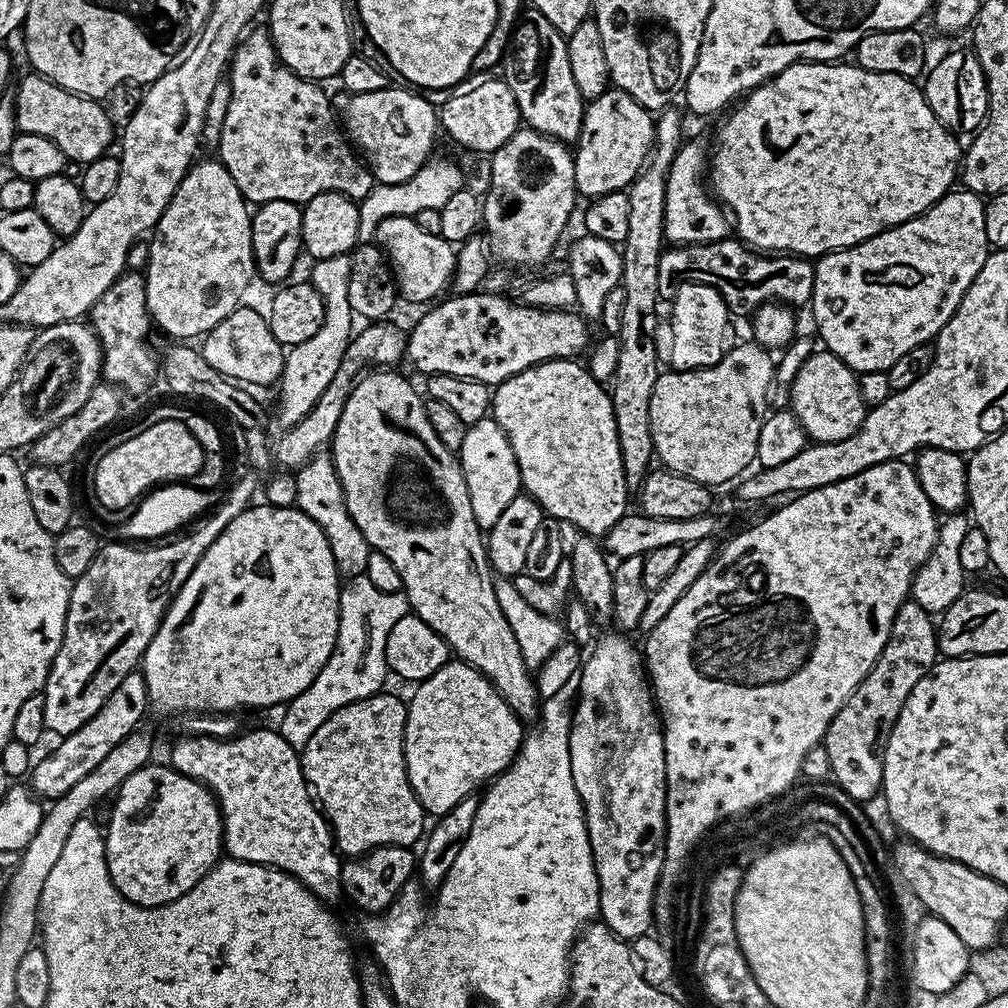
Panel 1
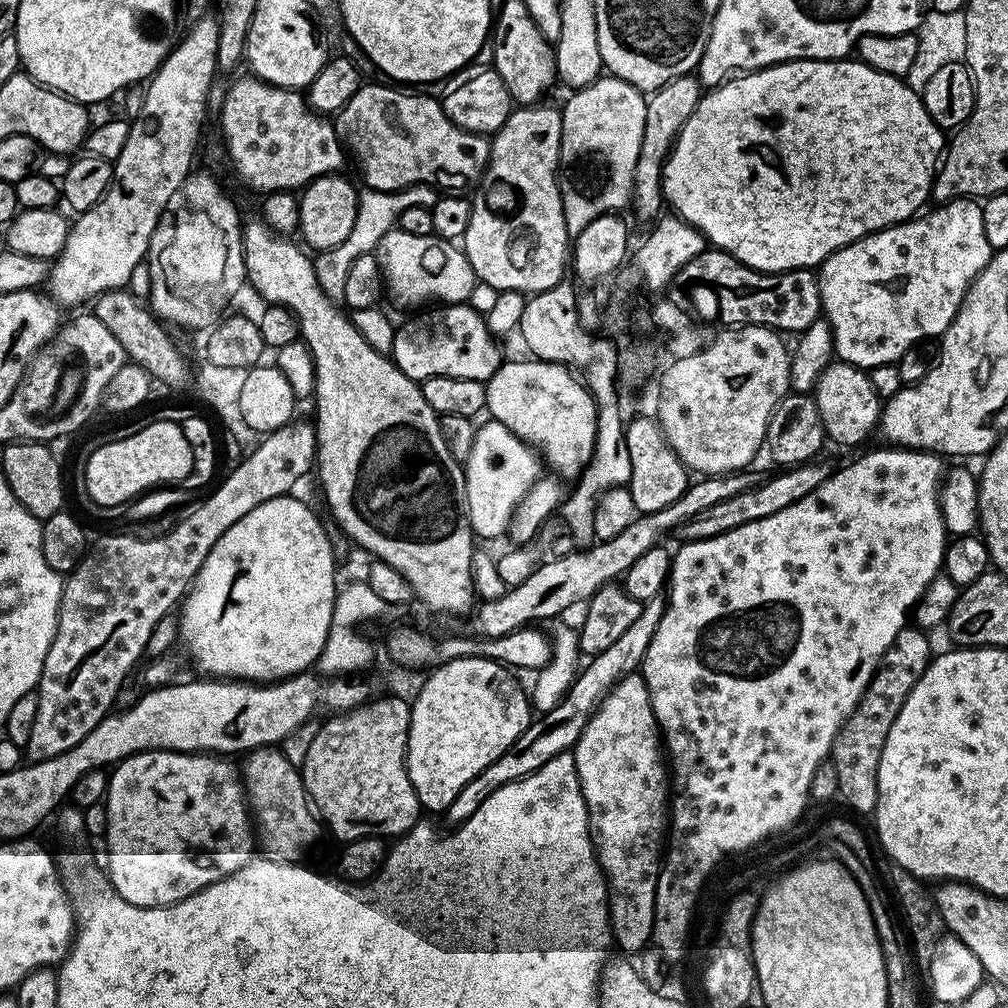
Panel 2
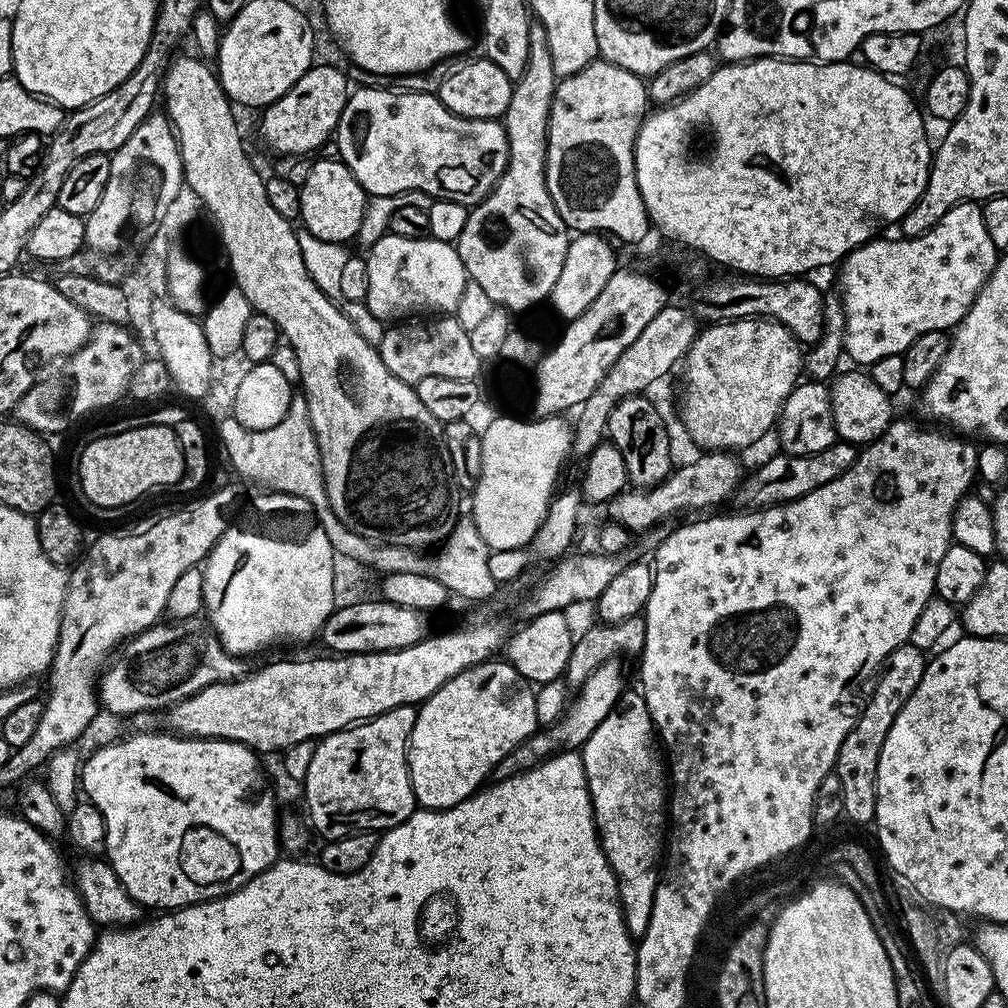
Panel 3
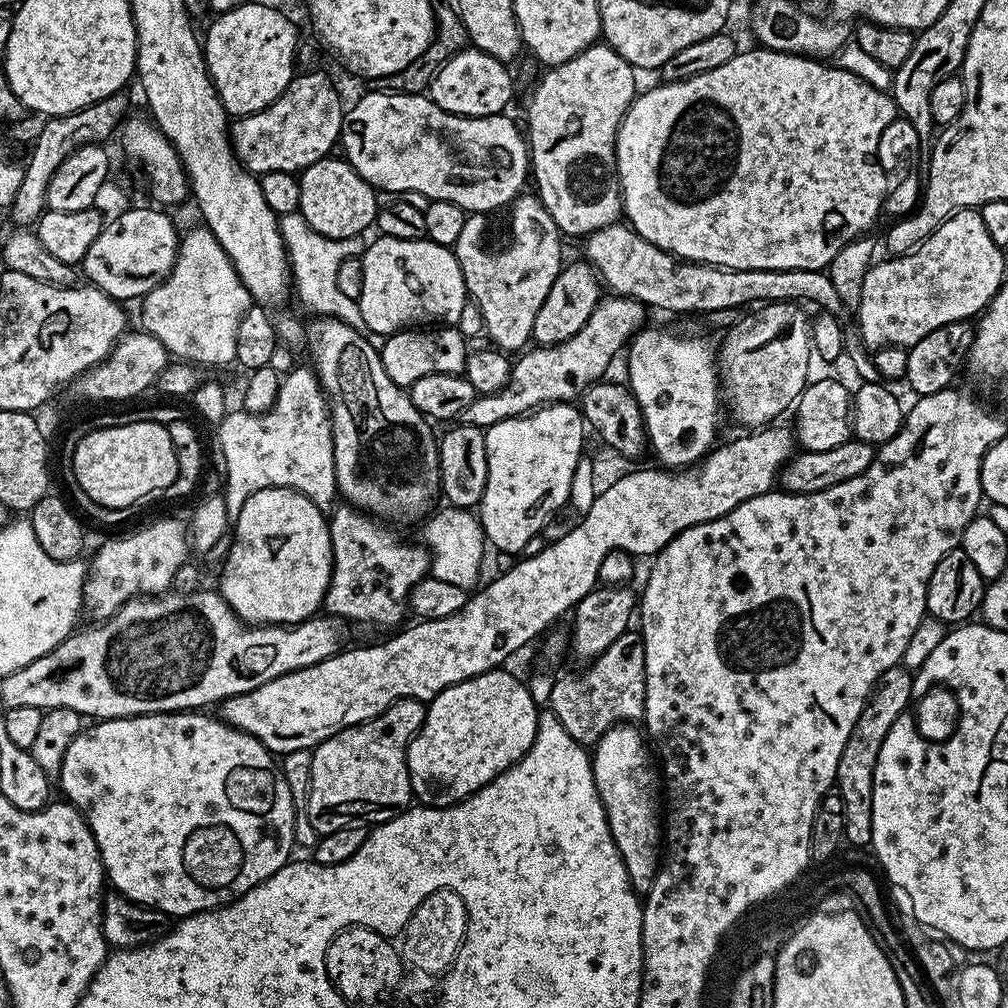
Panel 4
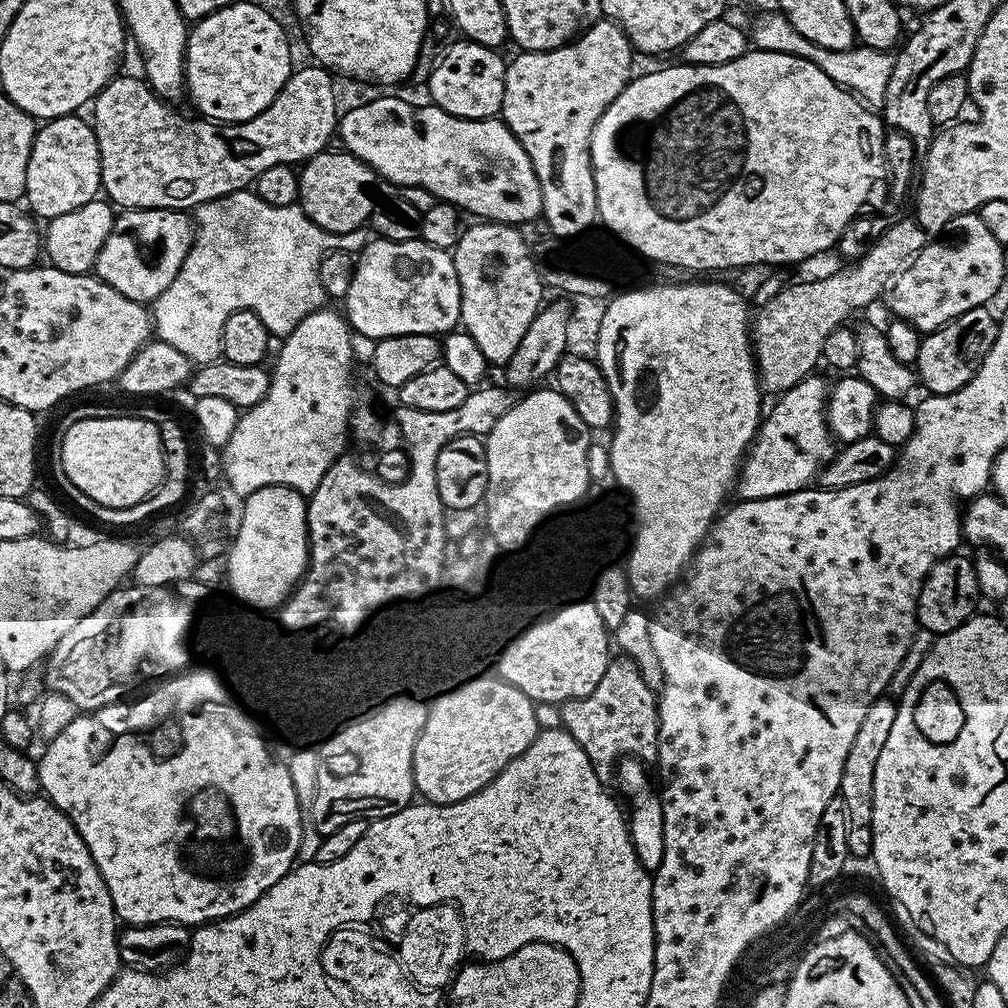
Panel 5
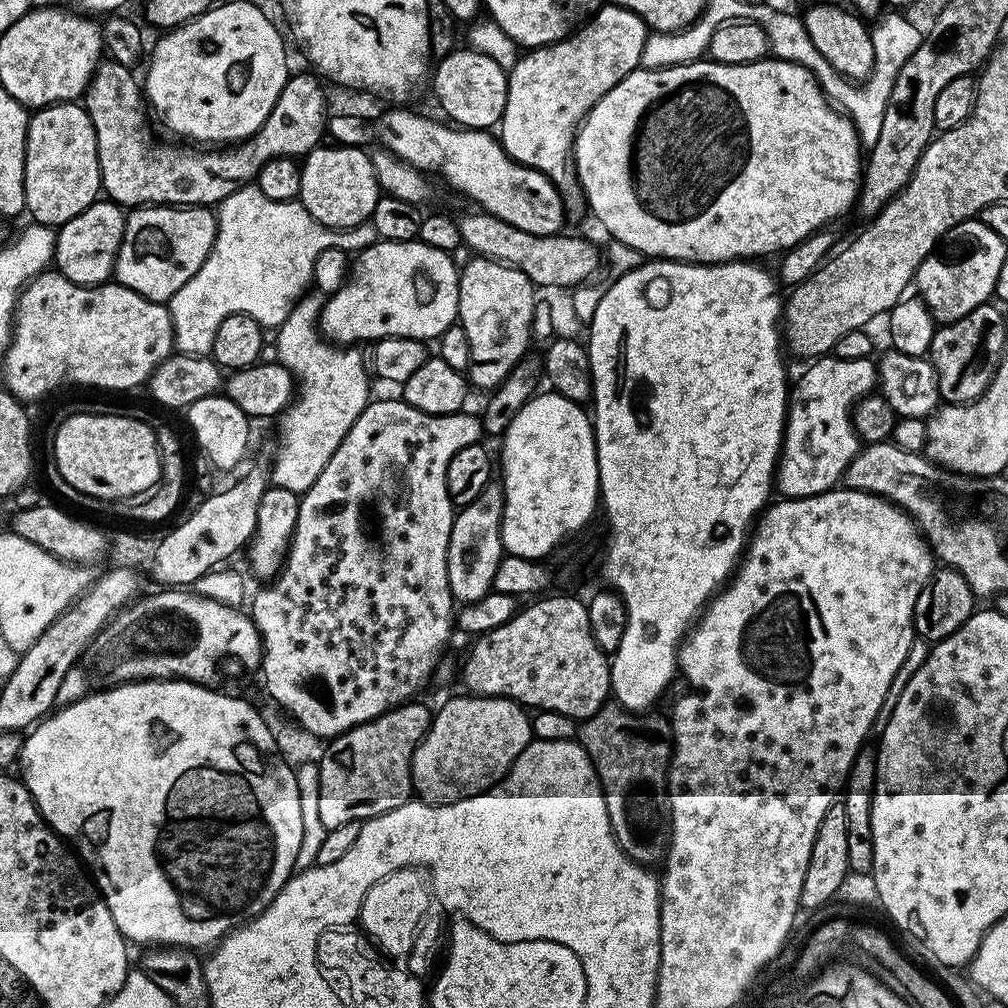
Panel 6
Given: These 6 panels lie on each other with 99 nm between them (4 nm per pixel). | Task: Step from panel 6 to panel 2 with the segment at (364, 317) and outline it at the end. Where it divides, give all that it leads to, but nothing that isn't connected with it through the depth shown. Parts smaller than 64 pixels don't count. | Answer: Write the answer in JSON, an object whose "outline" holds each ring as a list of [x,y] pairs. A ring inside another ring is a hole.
{"outline":[[[397,226],[382,238],[378,259],[387,295],[392,295],[393,302],[404,308],[419,309],[433,302],[441,305],[463,304],[470,300],[471,292],[478,283],[463,251],[453,241],[443,240],[435,234],[406,234]]]}

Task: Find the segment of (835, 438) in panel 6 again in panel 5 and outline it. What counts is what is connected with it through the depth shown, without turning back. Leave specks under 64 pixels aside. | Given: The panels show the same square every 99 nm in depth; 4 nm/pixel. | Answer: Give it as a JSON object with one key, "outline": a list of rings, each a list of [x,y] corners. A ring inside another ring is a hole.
{"outline":[[[819,374],[807,376],[798,381],[793,388],[779,393],[776,405],[767,409],[761,419],[760,428],[756,432],[756,439],[752,441],[738,473],[734,485],[734,492],[740,500],[761,500],[771,496],[785,496],[791,492],[798,492],[807,488],[819,477],[823,467],[834,455],[834,437],[828,430],[828,423],[824,417],[824,407],[828,404],[829,381],[824,381]]]}

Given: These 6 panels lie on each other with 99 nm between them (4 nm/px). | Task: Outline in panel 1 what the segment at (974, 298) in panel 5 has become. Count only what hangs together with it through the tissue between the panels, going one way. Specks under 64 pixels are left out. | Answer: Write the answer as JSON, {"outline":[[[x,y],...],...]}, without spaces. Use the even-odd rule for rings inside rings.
{"outline":[[[949,191],[937,204],[931,204],[921,216],[915,216],[893,228],[872,236],[853,248],[839,248],[815,261],[814,290],[812,291],[812,320],[820,331],[819,343],[832,352],[853,372],[859,374],[878,370],[887,372],[906,350],[935,341],[954,310],[962,302],[970,282],[982,270],[990,255],[986,238],[985,201],[975,192]]]}

